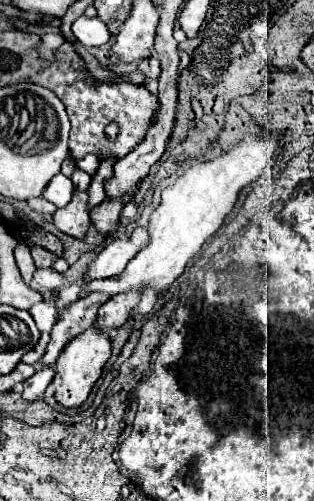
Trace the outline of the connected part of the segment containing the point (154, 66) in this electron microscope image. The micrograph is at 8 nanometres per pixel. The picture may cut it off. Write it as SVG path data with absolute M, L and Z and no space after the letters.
M152 55L152 57L148 57L148 59L142 59L142 61L138 63L138 67L140 67L142 73L148 75L146 87L148 87L152 93L156 93L156 87L158 87L158 75L160 75L160 61L158 61L158 57Z

